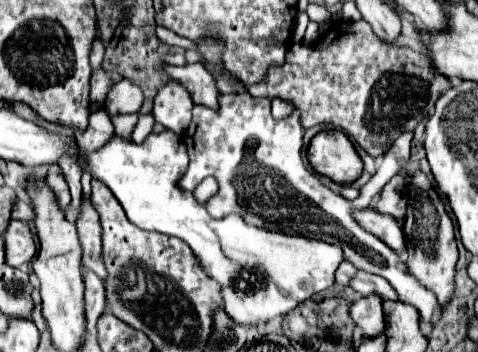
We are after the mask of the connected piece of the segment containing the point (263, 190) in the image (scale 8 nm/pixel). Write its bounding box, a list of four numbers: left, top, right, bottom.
[180,94,438,320]

